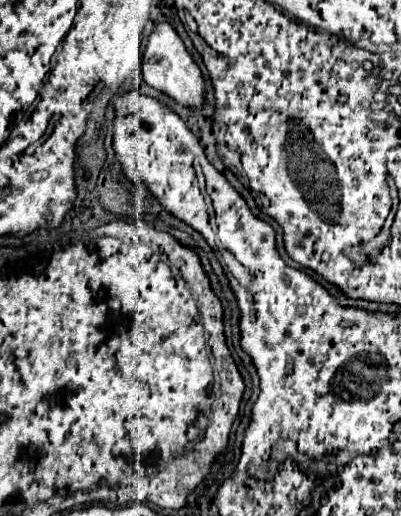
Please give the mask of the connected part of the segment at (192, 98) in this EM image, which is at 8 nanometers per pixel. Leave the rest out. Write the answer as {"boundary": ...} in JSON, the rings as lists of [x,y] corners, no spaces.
{"boundary":[[[160,23],[152,31],[146,53],[144,53],[144,61],[142,61],[142,75],[144,75],[144,81],[152,89],[164,93],[166,97],[174,99],[182,107],[188,107],[188,109],[196,111],[196,109],[200,109],[204,105],[204,99],[206,99],[204,91],[206,89],[204,89],[202,71],[194,63],[194,59],[190,57],[190,53],[186,51],[182,39],[178,37],[178,33],[172,29],[170,23]]]}

